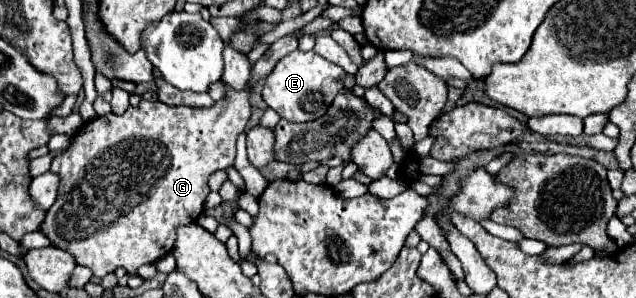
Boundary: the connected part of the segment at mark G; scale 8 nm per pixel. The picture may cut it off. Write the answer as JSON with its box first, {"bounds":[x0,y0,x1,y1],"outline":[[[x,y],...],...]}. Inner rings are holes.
{"bounds":[42,86,250,278],"outline":[[[250,86],[246,92],[234,92],[230,88],[226,88],[226,96],[222,100],[218,100],[210,110],[194,110],[194,108],[186,108],[186,106],[166,106],[162,102],[146,102],[142,100],[136,108],[130,106],[130,110],[126,110],[122,116],[116,116],[116,114],[104,114],[104,116],[98,116],[94,118],[92,122],[84,124],[82,130],[76,134],[72,146],[58,154],[52,162],[52,172],[56,172],[60,176],[60,188],[58,188],[58,200],[54,202],[54,206],[46,212],[46,220],[42,224],[42,234],[58,248],[70,252],[76,262],[80,266],[86,266],[92,270],[92,274],[96,278],[104,278],[108,272],[114,272],[116,268],[124,268],[128,274],[136,274],[136,270],[142,266],[142,264],[152,264],[156,262],[158,258],[164,258],[166,254],[170,254],[174,242],[176,242],[176,228],[178,226],[184,226],[184,224],[192,224],[198,220],[198,216],[204,212],[204,202],[206,202],[206,196],[210,194],[210,188],[208,188],[208,176],[216,170],[224,170],[228,166],[234,164],[234,158],[236,158],[236,138],[238,134],[244,130],[248,118],[250,118]]]}

